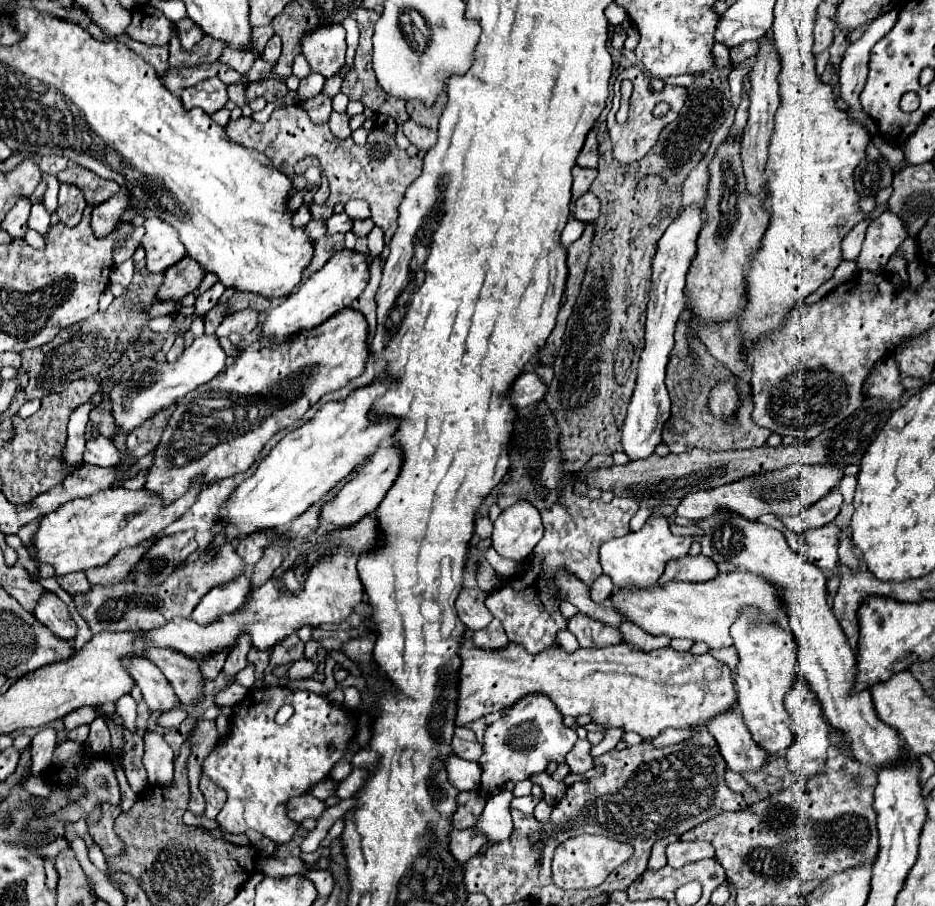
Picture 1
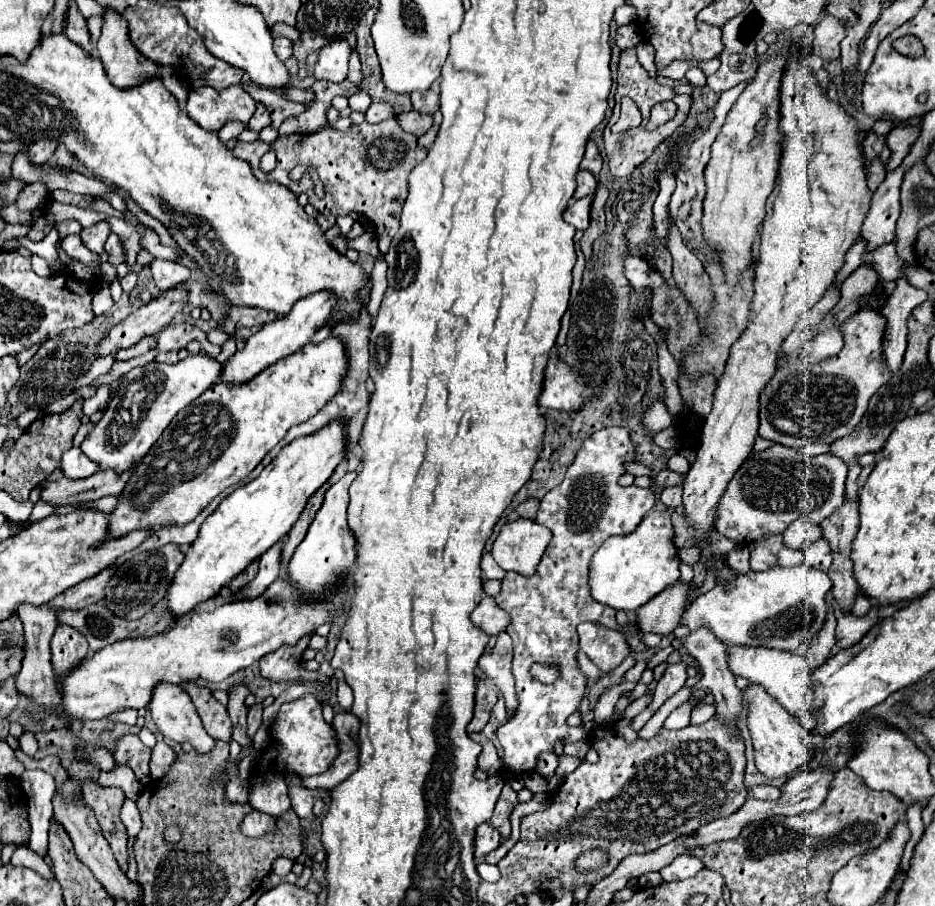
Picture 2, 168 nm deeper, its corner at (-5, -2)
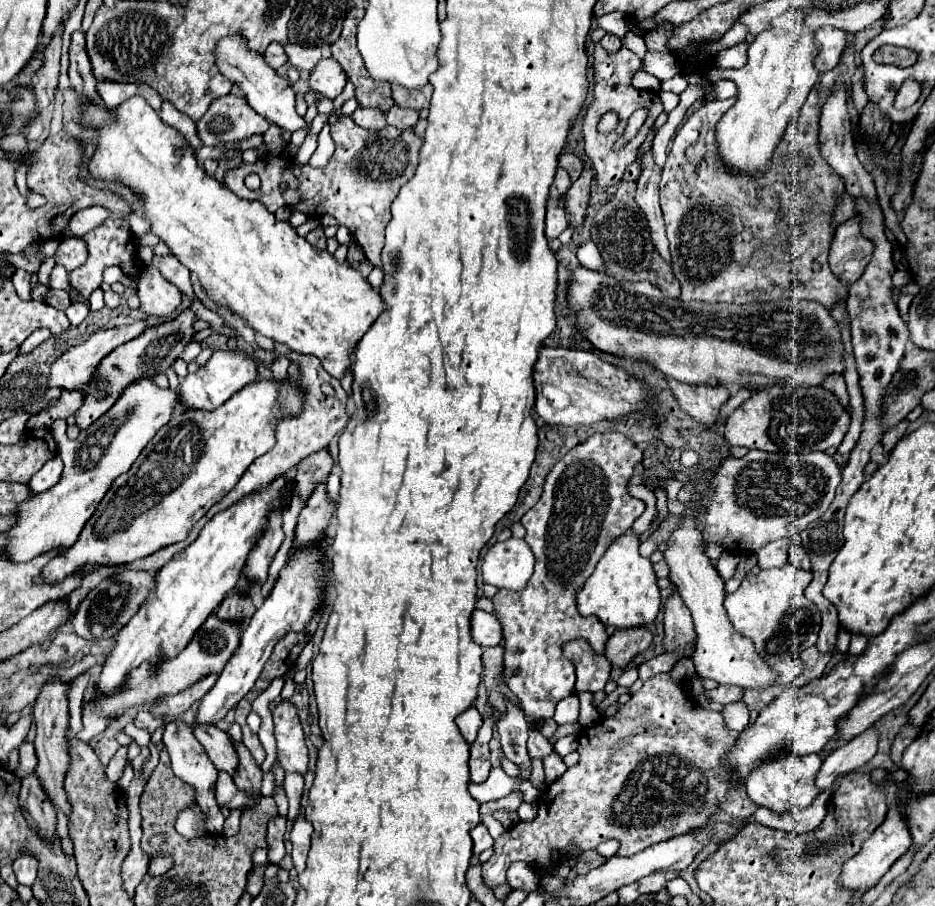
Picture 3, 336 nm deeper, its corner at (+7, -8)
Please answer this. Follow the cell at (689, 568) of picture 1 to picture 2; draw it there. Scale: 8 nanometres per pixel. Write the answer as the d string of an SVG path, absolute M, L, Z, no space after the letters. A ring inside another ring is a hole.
M676 583L672 589L666 589L666 593L660 593L660 597L654 597L648 601L648 605L640 607L634 613L634 623L640 629L640 633L656 633L656 635L670 635L684 613L684 601L692 587L684 583Z

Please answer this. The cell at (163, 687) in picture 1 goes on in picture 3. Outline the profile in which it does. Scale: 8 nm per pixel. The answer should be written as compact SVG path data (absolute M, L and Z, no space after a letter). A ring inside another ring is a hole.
M176 719L176 721L168 721L164 723L164 733L162 733L162 743L172 759L172 771L176 777L180 777L182 781L186 781L188 785L196 787L196 801L202 809L202 813L205 816L204 821L206 828L211 834L219 834L222 832L225 818L215 800L214 786L216 784L216 777L218 777L218 771L214 767L214 763L210 761L210 757L206 755L204 747L196 741L196 737L192 735L192 727L186 725L182 719Z

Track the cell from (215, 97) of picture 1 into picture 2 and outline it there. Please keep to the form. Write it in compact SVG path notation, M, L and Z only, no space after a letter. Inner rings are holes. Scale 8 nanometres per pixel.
M230 85L220 93L214 89L196 89L190 91L186 111L202 129L218 131L214 127L222 129L228 121L248 123L256 111L256 101L242 89L242 85Z

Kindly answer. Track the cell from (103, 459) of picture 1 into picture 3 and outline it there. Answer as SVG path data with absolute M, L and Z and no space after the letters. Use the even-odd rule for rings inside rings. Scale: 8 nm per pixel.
M52 457L48 463L44 463L44 467L30 479L28 487L32 493L44 493L50 487L54 487L60 481L60 473L64 469L64 463L60 457Z

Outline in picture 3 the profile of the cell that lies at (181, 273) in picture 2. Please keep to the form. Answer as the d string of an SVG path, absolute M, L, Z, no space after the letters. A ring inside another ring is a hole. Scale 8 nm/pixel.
M156 267L144 269L142 277L138 279L138 297L142 311L152 315L172 313L182 299L178 287L164 279Z

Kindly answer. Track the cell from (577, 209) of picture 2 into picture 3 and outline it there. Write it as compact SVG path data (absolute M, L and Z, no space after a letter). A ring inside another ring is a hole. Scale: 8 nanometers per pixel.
M550 205L548 213L546 213L546 237L556 239L566 227L568 227L566 211L558 205Z

